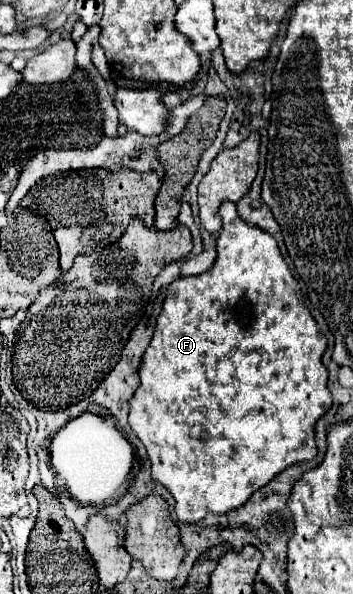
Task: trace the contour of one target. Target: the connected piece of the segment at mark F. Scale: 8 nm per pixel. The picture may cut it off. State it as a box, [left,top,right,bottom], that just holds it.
[130,203,332,523]

